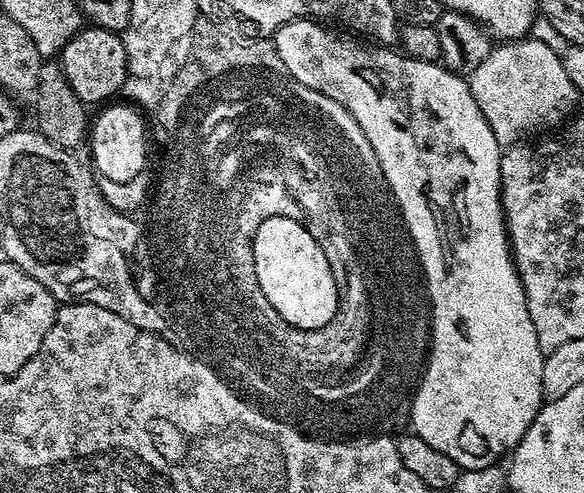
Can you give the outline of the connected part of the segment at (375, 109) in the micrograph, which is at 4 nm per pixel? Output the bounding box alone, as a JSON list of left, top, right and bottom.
[273,18,545,468]

